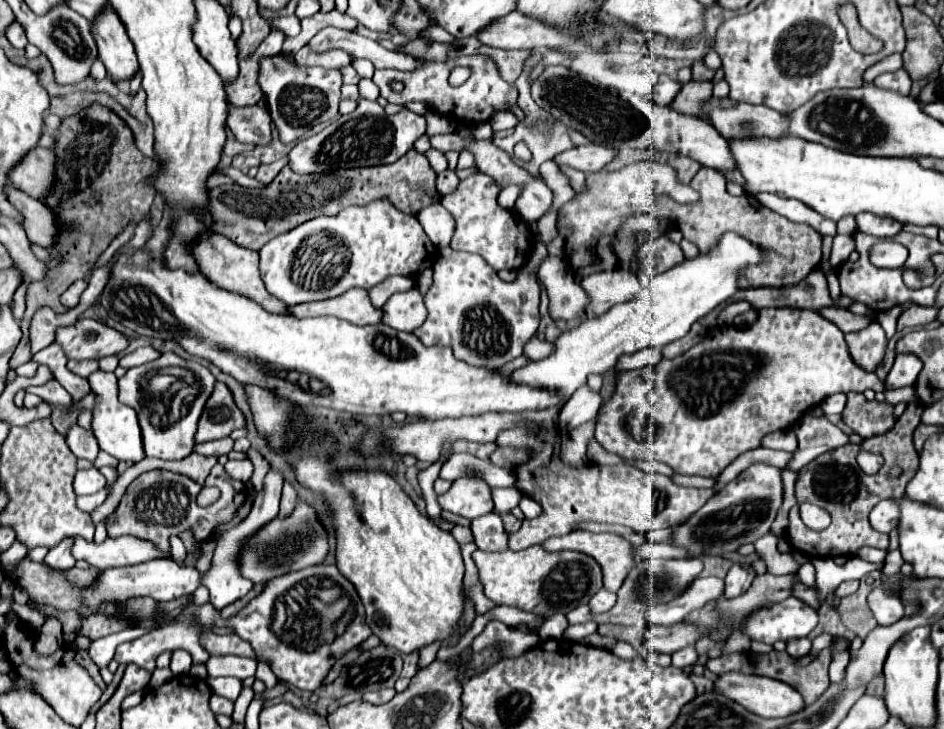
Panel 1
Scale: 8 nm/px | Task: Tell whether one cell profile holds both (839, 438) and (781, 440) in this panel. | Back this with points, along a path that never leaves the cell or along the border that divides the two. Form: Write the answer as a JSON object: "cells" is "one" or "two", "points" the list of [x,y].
{"cells":"two","points":[[793,427],[798,441],[798,447],[794,453]]}

